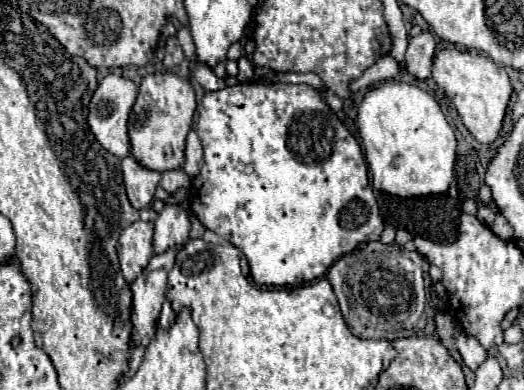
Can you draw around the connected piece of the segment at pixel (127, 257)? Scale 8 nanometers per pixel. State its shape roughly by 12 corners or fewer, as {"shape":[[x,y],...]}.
{"shape":[[153,224],[121,232],[117,252],[131,284],[153,256]]}

